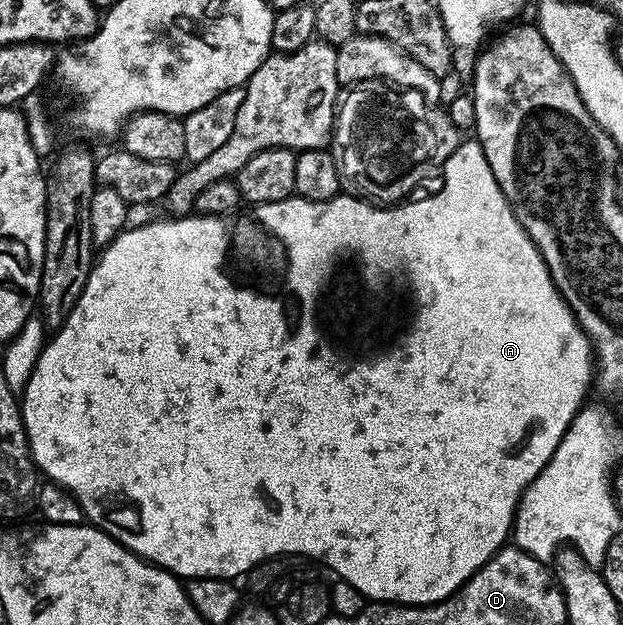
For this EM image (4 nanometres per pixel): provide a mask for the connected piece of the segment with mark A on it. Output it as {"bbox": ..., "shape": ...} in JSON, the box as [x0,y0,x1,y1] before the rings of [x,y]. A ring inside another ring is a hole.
{"bbox":[20,140,596,606],"shape":[[[470,140],[463,146],[455,145],[450,151],[450,158],[444,163],[444,170],[446,179],[435,194],[418,198],[415,202],[406,202],[403,206],[390,206],[387,210],[382,207],[385,205],[363,200],[361,197],[349,198],[346,192],[339,193],[337,198],[327,202],[313,202],[307,198],[291,196],[276,204],[247,209],[247,214],[235,213],[233,217],[213,218],[203,214],[165,216],[159,222],[146,222],[143,226],[131,225],[115,236],[107,246],[101,247],[100,253],[95,257],[94,265],[90,267],[88,284],[84,284],[84,292],[80,292],[76,308],[72,308],[68,320],[64,320],[64,324],[57,327],[49,341],[43,345],[42,354],[36,360],[36,368],[32,368],[32,376],[20,395],[30,454],[34,457],[34,465],[38,467],[41,477],[64,487],[80,504],[83,519],[89,525],[98,527],[138,557],[169,570],[182,580],[238,580],[256,564],[265,562],[268,558],[287,556],[286,554],[307,554],[308,557],[331,566],[341,581],[352,584],[352,588],[356,588],[374,604],[432,606],[456,593],[496,551],[507,545],[514,525],[514,513],[518,511],[522,493],[529,488],[532,480],[536,480],[548,460],[552,460],[552,452],[556,452],[570,421],[578,415],[587,401],[586,393],[592,390],[596,359],[589,338],[555,288],[536,244],[532,244],[528,232],[524,232],[520,220],[516,220],[504,192],[500,192],[500,184],[496,184],[496,176],[492,176],[492,168],[488,168],[488,160],[482,154],[482,145],[477,140]]]}

